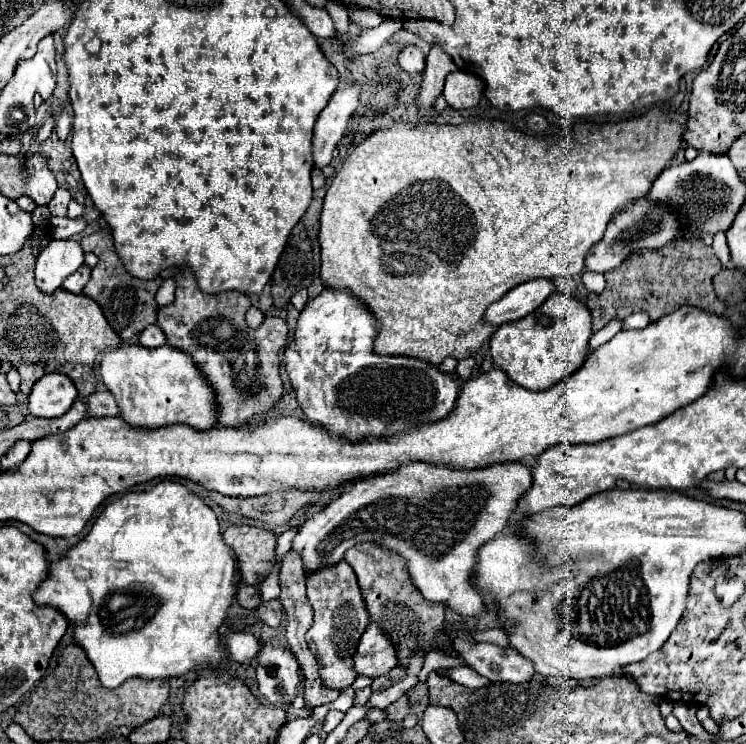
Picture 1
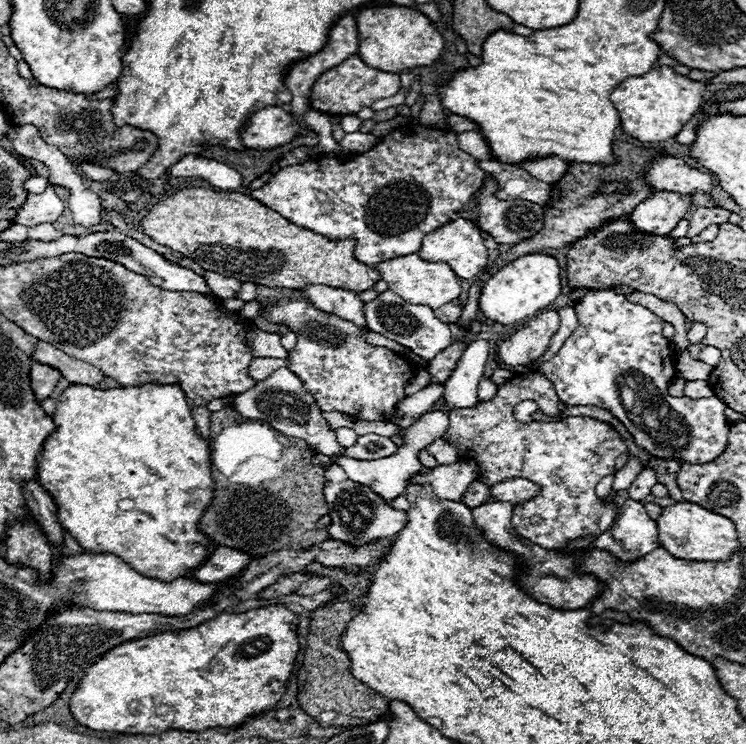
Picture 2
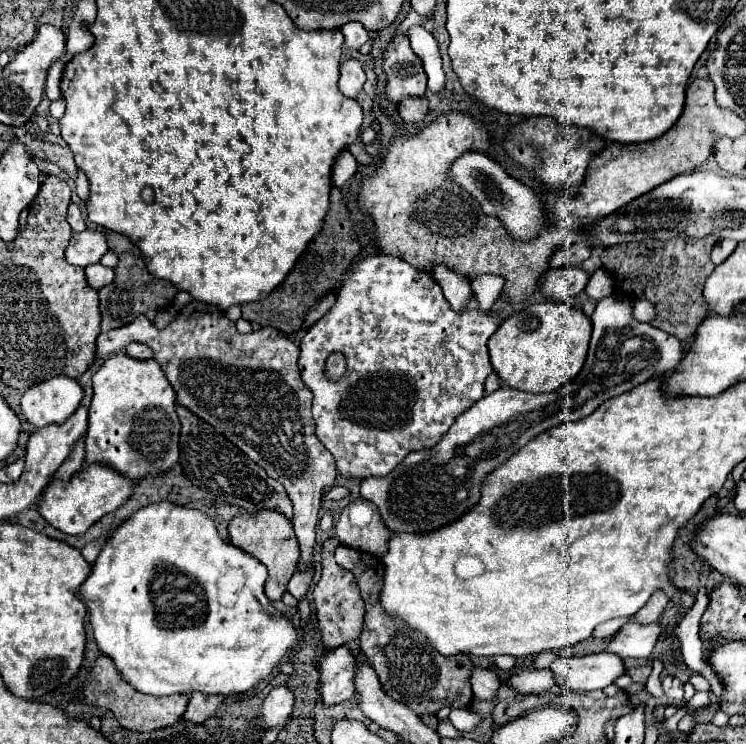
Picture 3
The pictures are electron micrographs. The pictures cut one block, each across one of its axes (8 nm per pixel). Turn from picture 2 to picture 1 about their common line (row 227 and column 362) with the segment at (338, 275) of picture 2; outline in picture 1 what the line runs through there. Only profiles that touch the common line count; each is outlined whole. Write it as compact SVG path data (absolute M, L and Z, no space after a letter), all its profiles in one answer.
M654 106L644 116L628 118L616 124L578 124L578 140L572 144L556 144L554 138L534 138L520 132L516 126L502 120L478 118L468 124L434 124L434 122L392 122L388 128L374 130L356 150L346 158L340 172L332 180L320 218L320 246L322 246L322 268L320 276L326 286L348 288L372 310L380 322L380 334L376 338L376 352L380 354L400 354L400 356L420 356L434 364L440 364L446 356L458 360L470 358L478 348L494 334L496 326L484 320L486 308L500 300L510 288L534 280L534 278L556 278L556 276L576 276L584 270L584 258L588 250L602 240L606 226L614 216L618 216L632 202L644 198L656 176L670 164L678 154L684 136L684 126L688 122L688 112L680 112L674 106Z

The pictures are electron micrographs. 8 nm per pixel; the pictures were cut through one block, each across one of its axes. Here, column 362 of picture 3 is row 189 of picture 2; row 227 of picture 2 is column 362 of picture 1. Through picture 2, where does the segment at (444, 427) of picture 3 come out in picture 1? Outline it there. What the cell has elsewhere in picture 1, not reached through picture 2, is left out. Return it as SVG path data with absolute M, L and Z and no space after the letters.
M324 288L300 312L294 340L284 350L284 366L296 390L298 404L312 424L324 426L334 436L350 442L368 438L390 438L404 434L420 424L434 424L452 414L462 388L456 374L442 372L438 366L410 356L382 356L374 352L378 322L366 304L344 288Z

